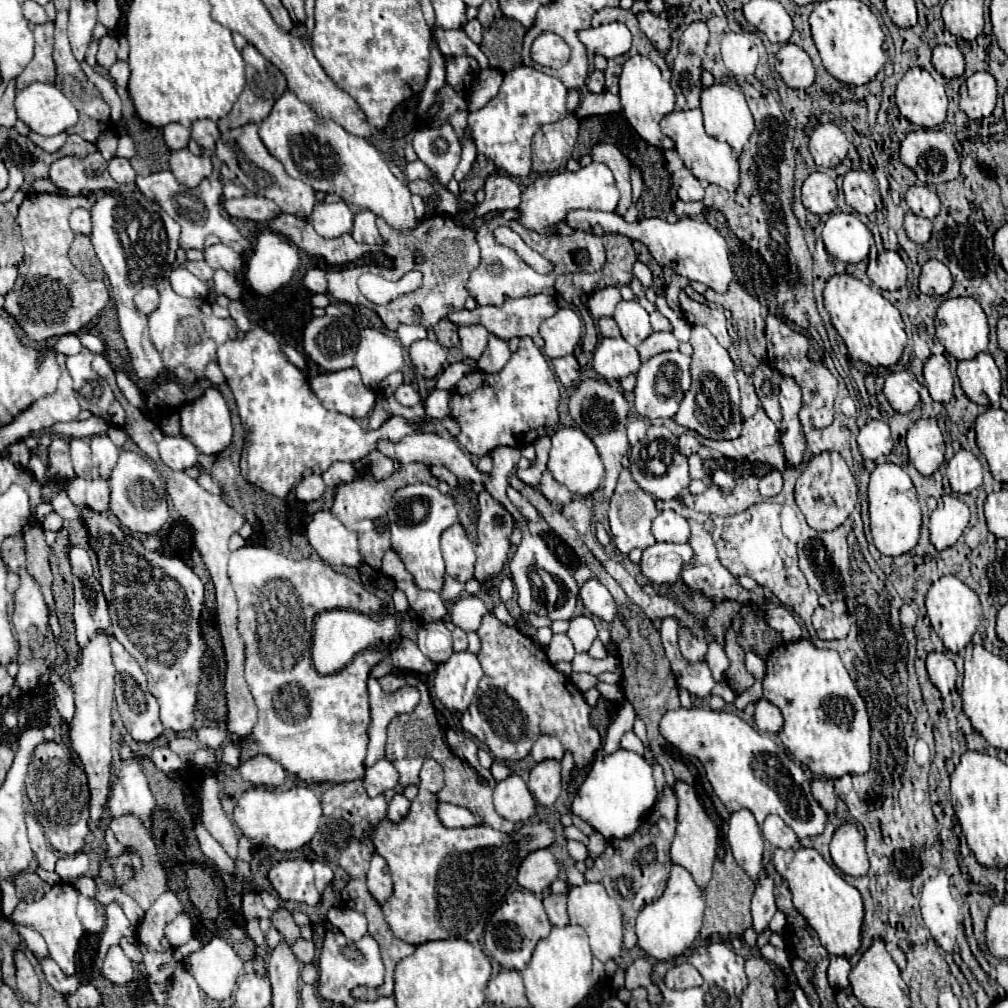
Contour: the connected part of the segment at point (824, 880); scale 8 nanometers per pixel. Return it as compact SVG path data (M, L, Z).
M776 849L772 863L774 869L788 881L796 911L806 917L808 925L818 933L828 953L840 957L854 955L860 947L860 923L864 919L864 905L858 889L848 885L816 849Z

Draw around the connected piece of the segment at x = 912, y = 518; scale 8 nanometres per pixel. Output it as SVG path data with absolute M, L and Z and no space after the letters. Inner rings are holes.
M880 461L876 465L868 483L868 509L870 509L872 541L882 555L890 557L904 555L918 543L920 523L922 523L920 503L910 477L900 465L888 461Z

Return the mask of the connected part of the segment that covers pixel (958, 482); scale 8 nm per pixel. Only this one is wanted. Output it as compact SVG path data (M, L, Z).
M960 449L946 467L946 477L952 485L954 493L972 493L982 485L982 465L980 461L970 453Z

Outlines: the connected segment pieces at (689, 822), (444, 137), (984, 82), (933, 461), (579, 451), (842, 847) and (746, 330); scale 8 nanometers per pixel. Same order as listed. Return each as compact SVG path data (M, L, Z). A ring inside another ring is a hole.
M682 781L676 783L674 787L676 799L678 799L678 815L676 815L676 835L672 841L672 865L684 867L694 883L700 889L706 889L710 877L712 877L712 863L716 859L716 849L718 849L718 829L714 827L712 819L706 815L696 791L692 785L686 785Z
M444 125L440 129L422 127L416 131L412 141L418 159L434 173L440 185L448 185L452 173L460 161L462 145L456 139L452 127Z
M974 73L960 85L960 109L968 119L984 119L996 107L996 81L988 73Z
M934 419L916 421L906 435L910 463L920 475L930 477L944 461L944 437Z
M560 425L552 435L552 449L548 459L548 471L554 475L554 479L562 485L566 485L574 495L590 495L600 487L600 481L604 477L604 465L600 461L598 449L592 443L592 439L578 427L564 427Z
M844 823L834 831L830 841L830 853L834 865L850 877L862 877L868 873L868 855L864 849L864 835L852 823Z
M736 281L730 283L726 293L718 295L712 289L708 289L704 297L730 311L732 325L736 327L738 335L748 341L752 355L756 359L764 359L766 357L765 324L768 311L758 303L758 299L750 297Z

